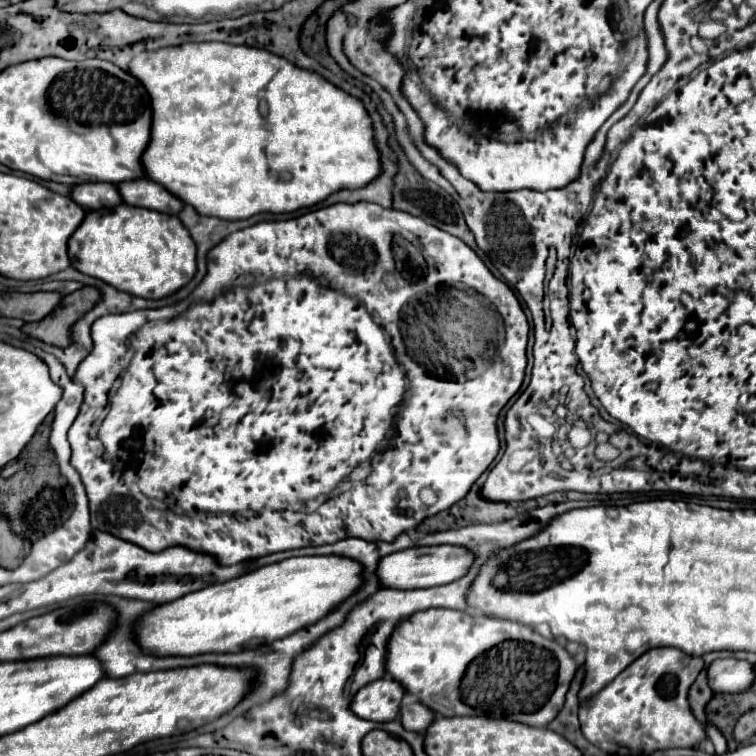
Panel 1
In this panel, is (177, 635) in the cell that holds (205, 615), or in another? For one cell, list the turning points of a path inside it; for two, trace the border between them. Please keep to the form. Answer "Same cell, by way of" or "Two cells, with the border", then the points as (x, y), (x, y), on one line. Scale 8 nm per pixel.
Same cell, by way of (204, 623), (173, 632)

